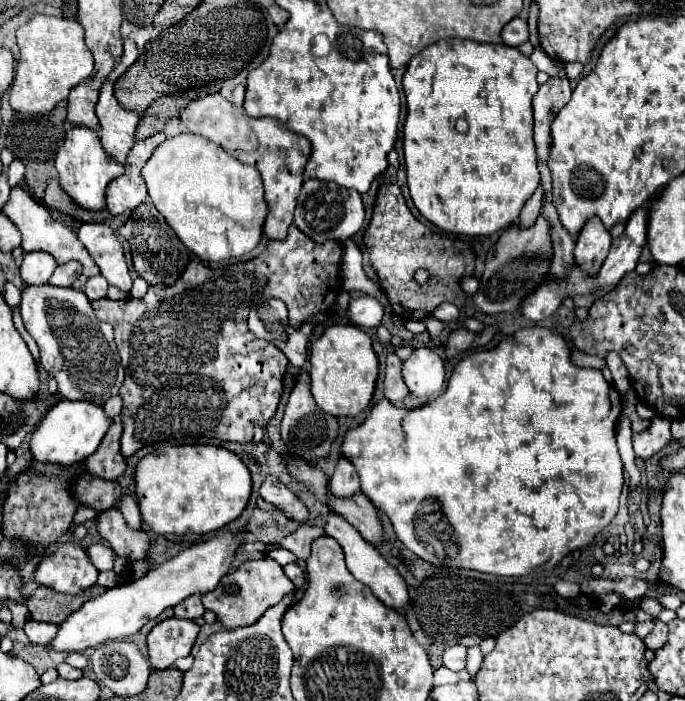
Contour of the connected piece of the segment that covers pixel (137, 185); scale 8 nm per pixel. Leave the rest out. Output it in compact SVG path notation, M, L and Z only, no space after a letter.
M164 131L136 141L136 145L132 147L132 151L128 153L128 159L124 163L126 173L114 181L110 181L108 189L106 189L106 209L114 215L124 213L126 209L136 209L140 203L146 201L148 189L142 181L142 167L146 165L146 161L150 159L150 155L154 153L154 149L166 139Z

